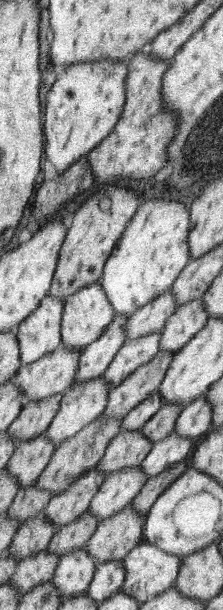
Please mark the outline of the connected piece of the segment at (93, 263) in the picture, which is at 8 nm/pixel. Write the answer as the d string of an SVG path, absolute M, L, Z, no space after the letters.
M125 184L101 186L98 193L90 196L74 212L75 217L61 249L50 294L66 301L83 287L99 281L103 276L106 262L109 261L109 257L117 247L119 239L125 234L129 222L133 221L139 207L138 195Z

